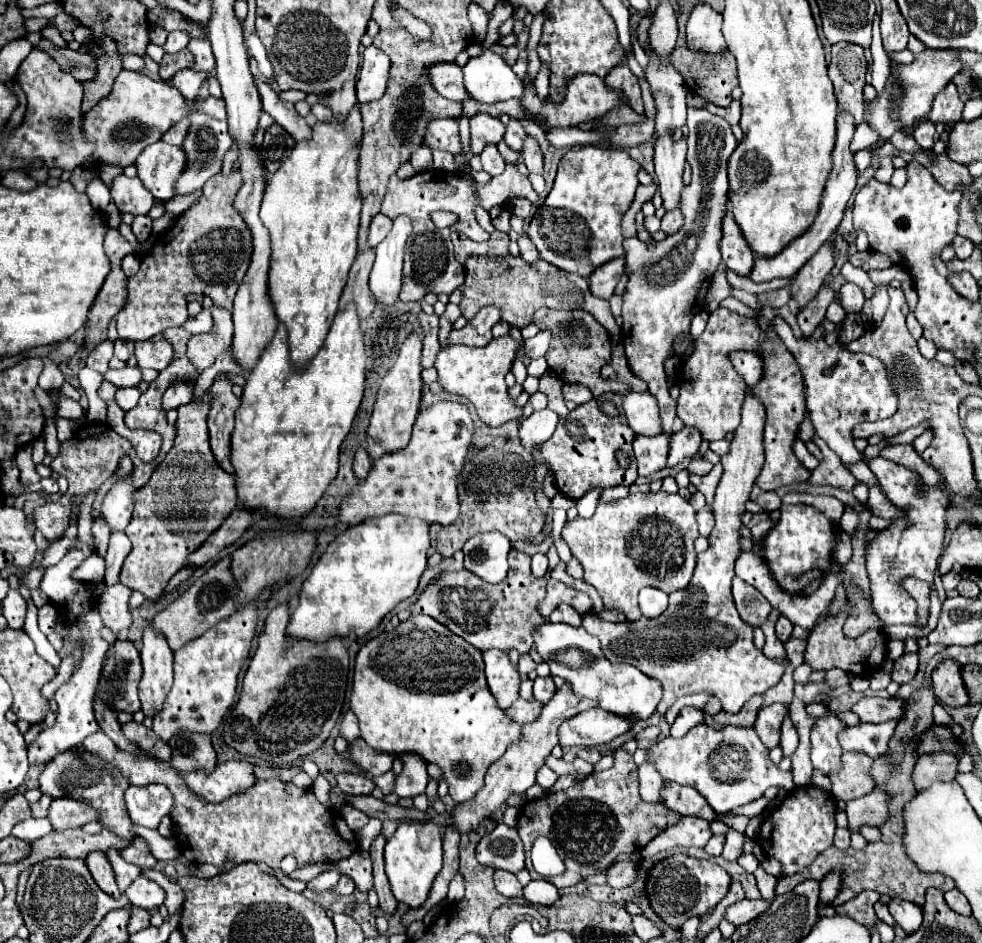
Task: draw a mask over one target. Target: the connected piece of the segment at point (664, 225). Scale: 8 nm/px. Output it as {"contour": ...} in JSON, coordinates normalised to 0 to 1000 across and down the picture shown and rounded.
{"contour":[[[685,222],[685,224],[679,224],[673,232],[673,243],[681,249],[681,247],[687,247],[691,241],[696,239],[696,228],[691,222]]]}

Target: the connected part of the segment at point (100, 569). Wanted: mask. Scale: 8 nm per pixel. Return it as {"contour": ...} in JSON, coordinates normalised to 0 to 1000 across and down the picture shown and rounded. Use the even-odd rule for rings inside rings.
{"contour":[[[96,587],[75,604],[73,612],[81,616],[101,617],[105,616],[106,609],[107,595],[99,587]]]}

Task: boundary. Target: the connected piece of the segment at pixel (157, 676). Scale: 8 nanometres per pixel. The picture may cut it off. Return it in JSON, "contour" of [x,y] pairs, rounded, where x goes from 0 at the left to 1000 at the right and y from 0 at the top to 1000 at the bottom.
{"contour":[[[154,665],[148,667],[146,673],[146,718],[142,724],[144,752],[150,760],[158,760],[170,741],[170,735],[176,726],[176,692],[162,673]]]}

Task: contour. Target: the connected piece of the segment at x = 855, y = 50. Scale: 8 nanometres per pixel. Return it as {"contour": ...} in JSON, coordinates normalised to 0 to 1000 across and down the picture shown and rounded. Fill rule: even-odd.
{"contour":[[[850,46],[846,54],[844,84],[850,92],[850,103],[854,116],[863,116],[869,120],[871,130],[879,128],[879,92],[881,92],[881,52],[871,46]]]}

